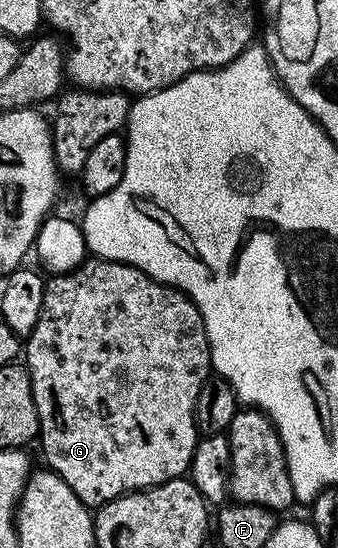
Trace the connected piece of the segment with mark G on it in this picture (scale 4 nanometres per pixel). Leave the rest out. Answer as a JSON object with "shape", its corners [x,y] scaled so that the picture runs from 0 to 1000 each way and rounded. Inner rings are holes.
{"shape":[[[287,469],[257,471],[219,495],[160,498],[136,509],[118,586],[107,586],[107,600],[95,600],[74,620],[71,661],[89,675],[95,724],[107,732],[112,755],[112,792],[118,810],[124,808],[124,830],[136,836],[133,850],[180,870],[201,892],[213,892],[213,900],[237,907],[249,923],[287,929],[343,907],[379,903],[391,896],[435,896],[441,889],[459,889],[500,874],[541,872],[559,861],[568,827],[592,799],[586,776],[574,768],[580,732],[592,724],[592,710],[624,690],[627,672],[604,578],[592,578],[592,564],[580,564],[580,557],[544,531],[524,531],[491,516],[467,516],[438,505],[438,498],[376,480]]]}

